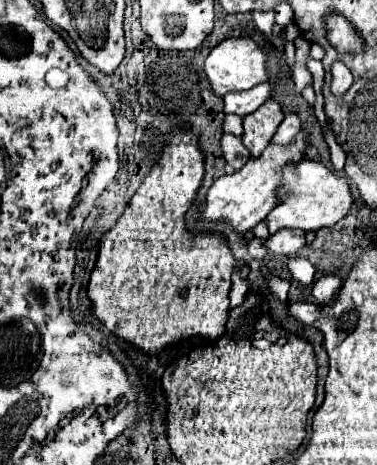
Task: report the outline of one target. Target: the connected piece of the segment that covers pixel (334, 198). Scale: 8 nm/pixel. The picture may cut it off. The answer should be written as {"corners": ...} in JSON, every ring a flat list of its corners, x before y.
{"corners":[[306,159,298,165,286,167,284,187,286,187,284,201,266,217,270,235,274,235,278,229,284,227,302,229,302,231,318,231,322,227,332,227,340,219,344,219,354,205,354,197,350,193,348,181,340,173,330,171,324,163,318,161]]}

